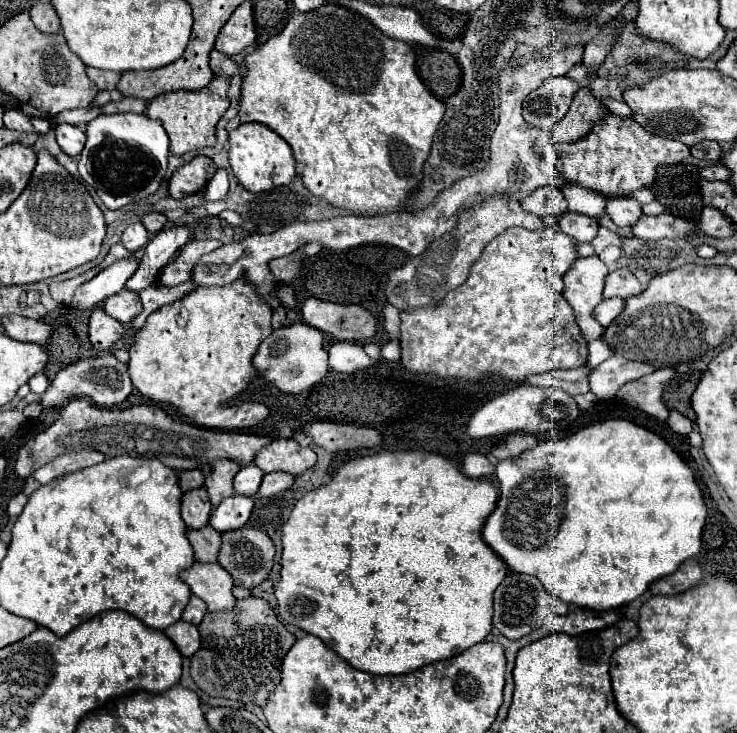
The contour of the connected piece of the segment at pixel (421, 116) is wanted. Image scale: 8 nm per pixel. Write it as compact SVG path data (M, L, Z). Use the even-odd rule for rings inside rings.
M325 4L325 6L321 6L313 12L305 12L305 14L293 12L287 18L285 28L277 36L269 38L261 48L257 48L253 54L249 54L245 58L245 66L247 66L247 72L245 72L243 86L241 86L241 108L239 108L241 122L265 124L267 128L277 132L293 148L295 160L305 166L303 170L307 170L307 172L301 172L301 180L303 180L303 184L309 192L323 198L331 206L357 212L359 216L379 216L379 214L399 212L409 204L411 196L417 192L417 188L421 184L423 164L429 158L433 136L437 132L437 126L439 126L443 114L445 114L445 104L441 100L437 100L425 88L421 78L417 76L417 72L415 72L415 54L405 42L387 38L369 20L361 18L359 14L355 14L355 12L351 12L343 6Z

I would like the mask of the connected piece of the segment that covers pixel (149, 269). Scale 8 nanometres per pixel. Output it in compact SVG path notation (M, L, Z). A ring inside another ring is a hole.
M169 226L163 228L161 232L155 234L155 238L147 244L143 258L141 258L141 266L137 268L137 272L127 280L127 288L133 292L141 292L145 288L149 288L159 270L171 260L171 256L193 238L193 230L187 226Z

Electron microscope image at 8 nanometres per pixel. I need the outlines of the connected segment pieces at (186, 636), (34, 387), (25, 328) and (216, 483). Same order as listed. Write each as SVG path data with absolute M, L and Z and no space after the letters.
M179 620L179 622L171 624L171 626L165 630L165 634L167 634L167 638L175 644L175 648L177 648L183 656L187 656L187 658L193 656L193 654L199 650L199 646L201 646L199 628L193 626L193 624L189 624L189 622Z
M39 372L37 376L33 376L33 378L29 380L29 386L31 386L31 392L35 392L35 394L43 394L45 388L49 386L49 380L47 380L47 376L45 376L43 372Z
M5 316L3 328L7 336L19 342L33 342L39 346L47 346L47 340L51 336L51 326L43 320L33 320L25 316Z
M213 460L211 472L205 478L205 488L209 492L211 504L217 506L223 498L233 496L233 476L239 470L239 464L235 460Z

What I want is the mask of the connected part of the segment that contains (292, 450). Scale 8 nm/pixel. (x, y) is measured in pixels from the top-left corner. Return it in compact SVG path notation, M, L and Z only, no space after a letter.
M277 438L265 448L261 448L261 452L257 452L253 464L259 466L263 472L283 470L297 476L311 468L315 460L317 458L311 448L299 446L293 438Z

